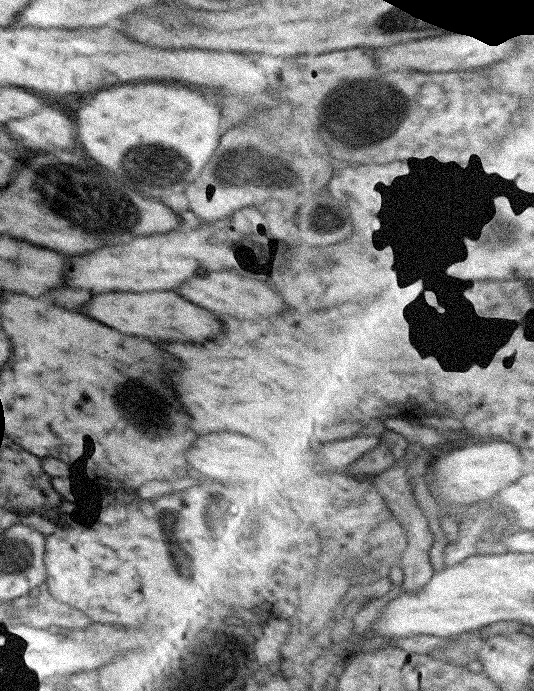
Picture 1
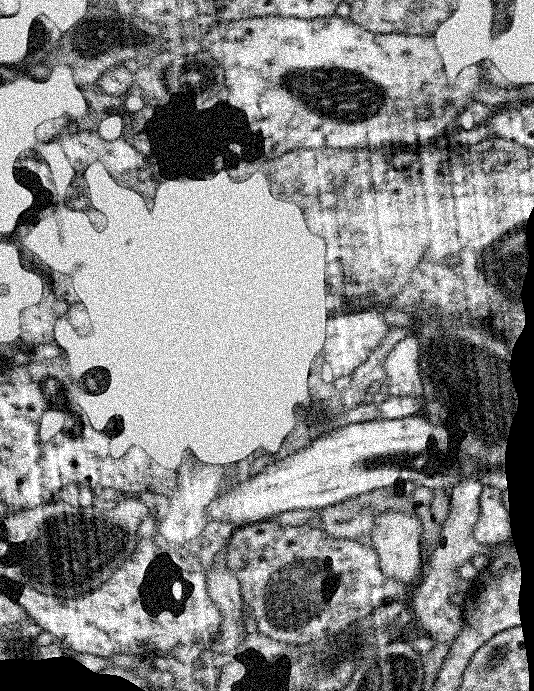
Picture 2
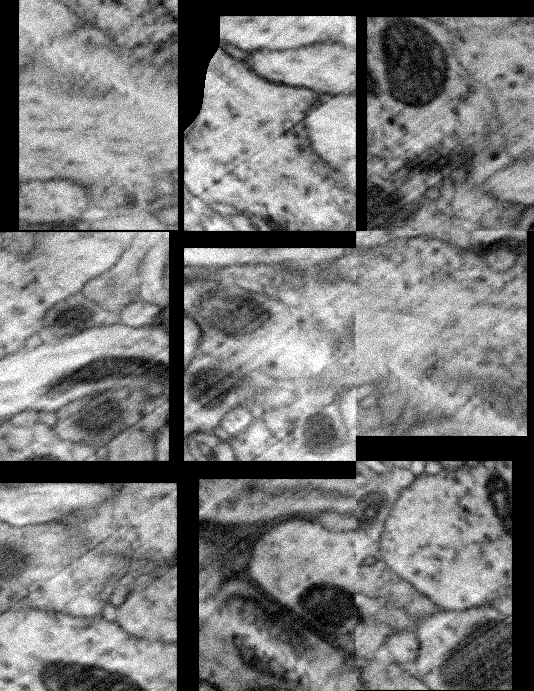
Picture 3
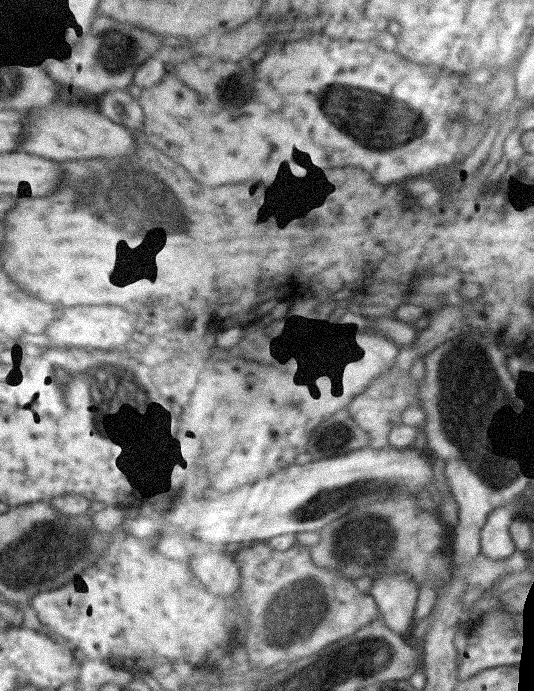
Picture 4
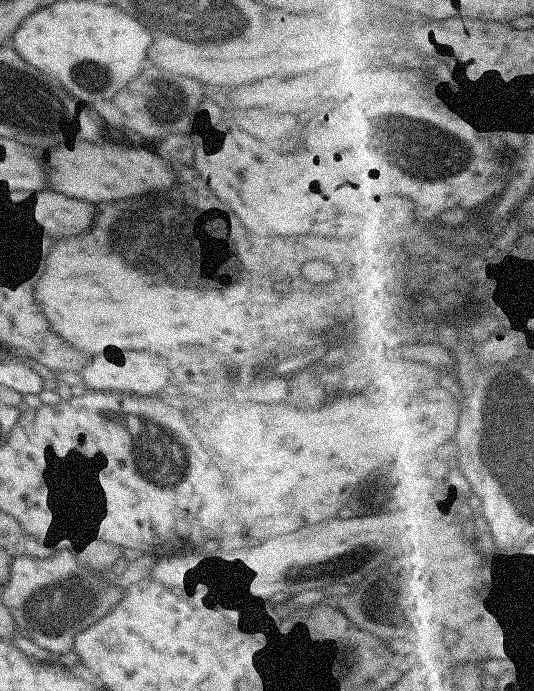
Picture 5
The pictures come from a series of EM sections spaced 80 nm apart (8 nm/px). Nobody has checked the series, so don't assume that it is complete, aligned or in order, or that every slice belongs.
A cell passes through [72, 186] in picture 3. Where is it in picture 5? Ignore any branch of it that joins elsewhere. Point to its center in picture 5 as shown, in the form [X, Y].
[130, 371]

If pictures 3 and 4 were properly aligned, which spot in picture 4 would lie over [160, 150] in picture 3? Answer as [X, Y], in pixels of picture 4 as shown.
[216, 275]

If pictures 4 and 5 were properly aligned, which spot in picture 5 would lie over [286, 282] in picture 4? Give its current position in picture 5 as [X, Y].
[336, 336]

